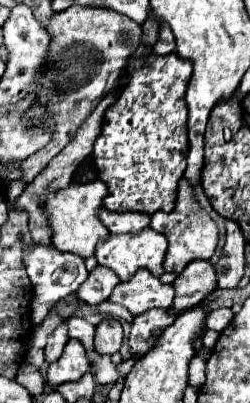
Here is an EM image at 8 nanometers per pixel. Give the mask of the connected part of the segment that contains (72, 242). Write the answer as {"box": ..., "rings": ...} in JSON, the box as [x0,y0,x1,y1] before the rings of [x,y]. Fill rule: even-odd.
{"box":[46,180,110,258],"rings":[[[100,180],[88,182],[88,184],[72,184],[62,192],[52,194],[46,200],[46,210],[50,216],[50,228],[52,228],[52,244],[60,252],[78,254],[80,258],[90,258],[96,250],[96,244],[100,240],[108,240],[110,232],[98,218],[98,210],[102,208],[102,200],[108,194],[108,186]]]}

